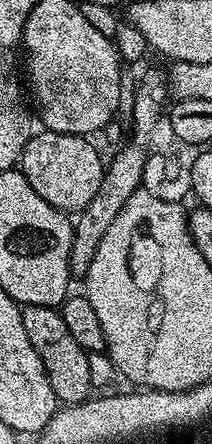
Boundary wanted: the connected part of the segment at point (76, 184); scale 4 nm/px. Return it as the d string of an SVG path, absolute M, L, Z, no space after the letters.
M39 131L27 140L21 158L21 171L25 179L29 179L29 187L33 187L45 203L68 215L78 214L80 209L84 209L93 195L97 195L97 187L101 187L105 161L87 141L90 140L86 136L77 133Z

